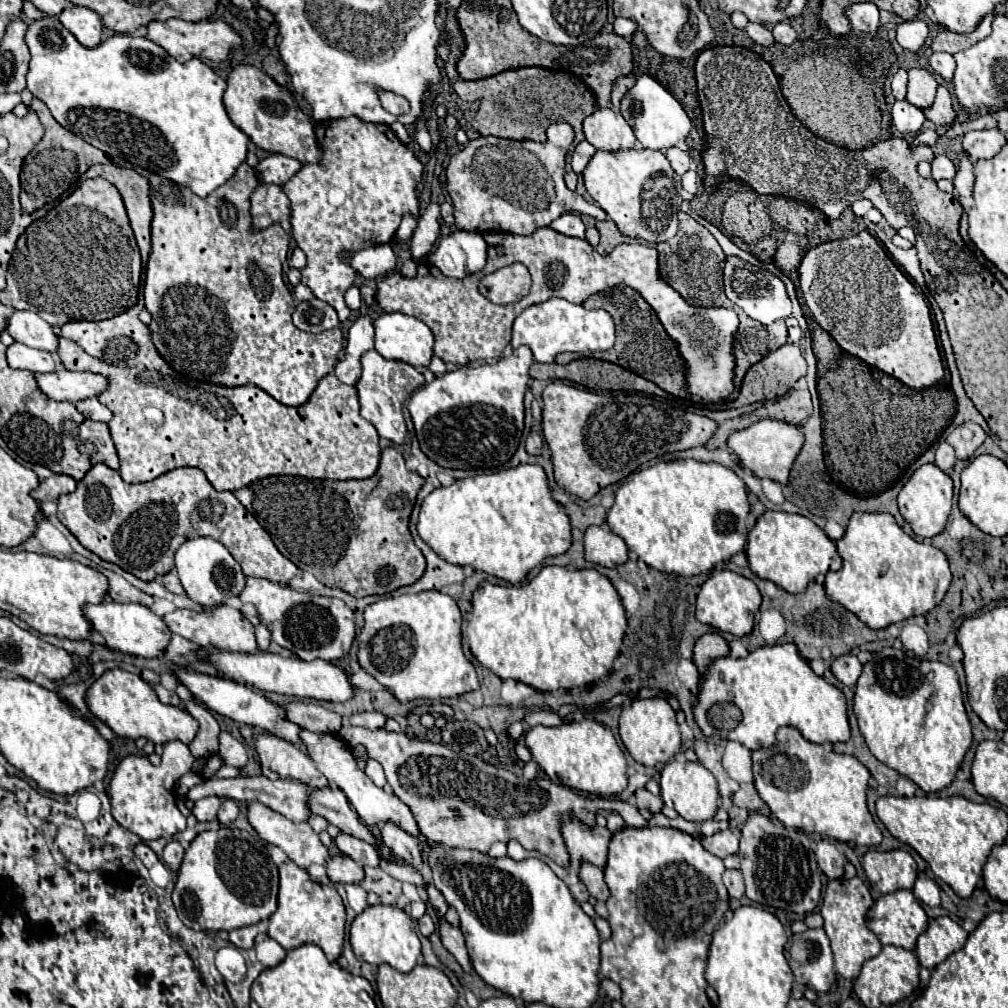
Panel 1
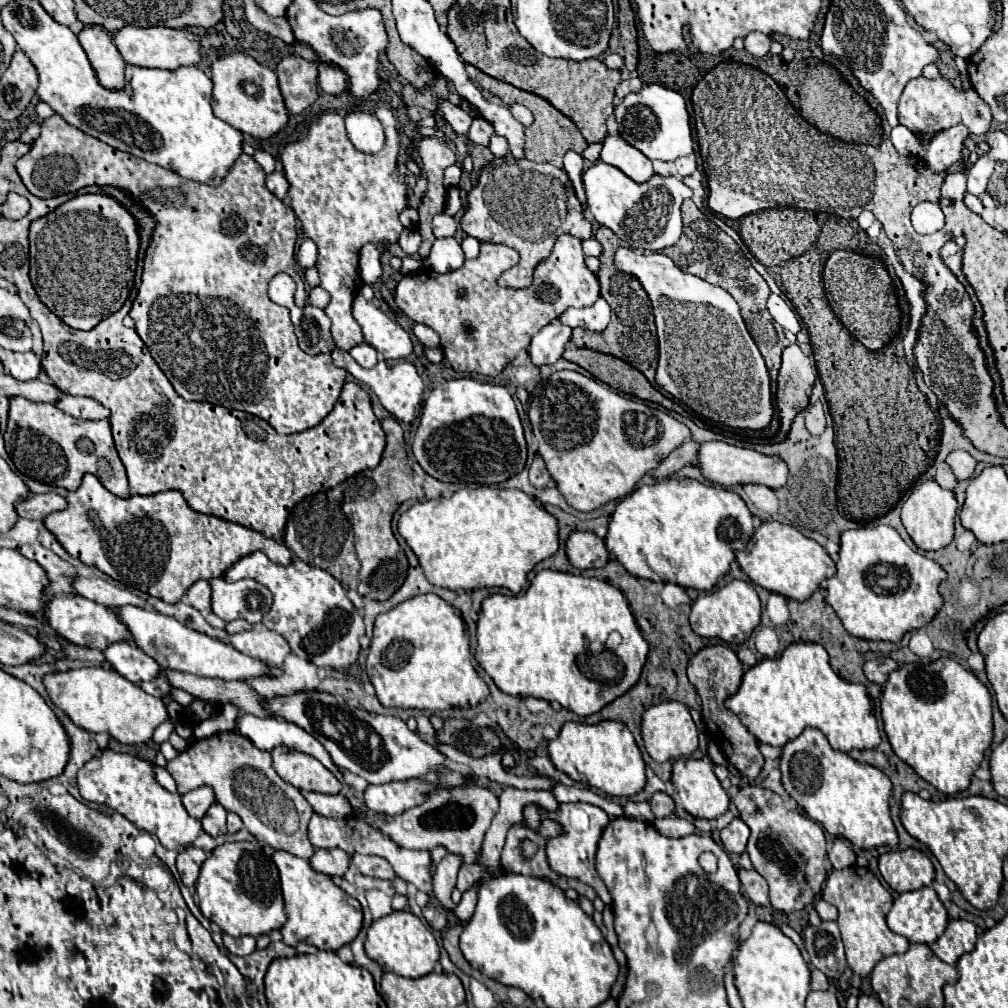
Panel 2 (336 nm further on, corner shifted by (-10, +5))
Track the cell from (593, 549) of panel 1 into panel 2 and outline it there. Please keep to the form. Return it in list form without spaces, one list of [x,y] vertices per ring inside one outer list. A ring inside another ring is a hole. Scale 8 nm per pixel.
[[[571,532],[567,540],[567,558],[575,568],[603,568],[609,562],[605,542],[593,532]]]

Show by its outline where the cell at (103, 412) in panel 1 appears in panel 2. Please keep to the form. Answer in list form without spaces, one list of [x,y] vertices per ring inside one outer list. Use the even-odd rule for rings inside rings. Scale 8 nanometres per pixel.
[[[63,394],[55,406],[61,408],[65,414],[73,418],[83,418],[83,420],[103,420],[103,418],[109,418],[111,414],[109,408],[105,408],[95,398],[87,398],[87,396]]]

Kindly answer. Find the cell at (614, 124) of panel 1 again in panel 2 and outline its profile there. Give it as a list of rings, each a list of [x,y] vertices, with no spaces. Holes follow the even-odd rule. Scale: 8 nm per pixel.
[[[609,134],[603,140],[601,160],[611,166],[617,166],[635,182],[647,182],[649,176],[653,174],[651,160],[643,152],[639,152],[635,146],[627,144],[627,140],[621,134],[615,134],[615,136]]]

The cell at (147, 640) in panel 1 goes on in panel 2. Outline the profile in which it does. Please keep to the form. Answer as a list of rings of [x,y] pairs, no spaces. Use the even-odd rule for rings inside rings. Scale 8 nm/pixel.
[[[79,594],[51,598],[49,606],[45,606],[45,618],[47,618],[47,624],[59,636],[67,638],[69,642],[73,642],[77,646],[105,650],[113,642],[123,642],[123,640],[131,640],[133,638],[129,628],[119,620],[117,610],[113,610],[113,608],[109,608],[105,604],[97,604],[93,600],[87,600],[87,598],[79,596]]]

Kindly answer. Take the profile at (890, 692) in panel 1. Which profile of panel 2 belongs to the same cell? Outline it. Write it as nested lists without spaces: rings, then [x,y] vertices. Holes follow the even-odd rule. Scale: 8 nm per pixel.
[[[953,658],[903,664],[897,670],[893,670],[887,682],[883,684],[881,718],[893,752],[903,762],[907,762],[923,780],[927,780],[943,794],[957,794],[969,788],[971,776],[979,768],[985,750],[991,746],[993,740],[991,694],[973,672],[967,672]]]

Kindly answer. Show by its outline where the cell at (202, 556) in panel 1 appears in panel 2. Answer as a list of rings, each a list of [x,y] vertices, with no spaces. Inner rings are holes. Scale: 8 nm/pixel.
[[[219,576],[211,578],[209,584],[211,584],[211,610],[227,622],[235,618],[245,618],[251,624],[257,624],[261,622],[263,614],[267,614],[271,608],[273,602],[271,592],[251,578],[237,580],[233,584]]]

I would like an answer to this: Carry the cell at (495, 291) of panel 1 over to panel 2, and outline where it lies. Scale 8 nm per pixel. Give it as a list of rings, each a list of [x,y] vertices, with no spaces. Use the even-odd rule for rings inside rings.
[[[511,154],[493,158],[481,168],[479,182],[469,190],[467,202],[467,210],[461,218],[461,228],[465,234],[481,242],[507,244],[519,252],[519,262],[503,272],[501,280],[497,280],[497,284],[505,288],[517,290],[531,286],[535,266],[539,260],[549,256],[559,232],[567,232],[579,240],[587,240],[593,234],[591,222],[575,196],[567,172],[549,162],[539,164],[527,158],[515,158]]]

